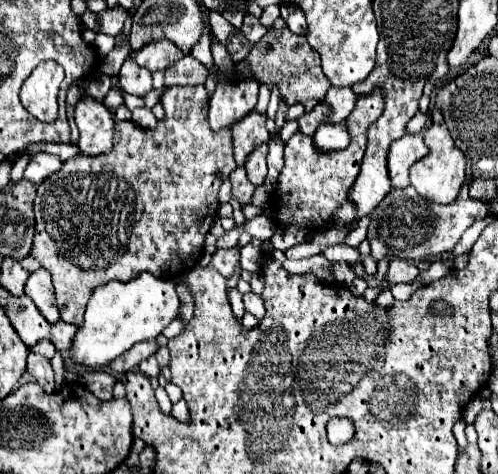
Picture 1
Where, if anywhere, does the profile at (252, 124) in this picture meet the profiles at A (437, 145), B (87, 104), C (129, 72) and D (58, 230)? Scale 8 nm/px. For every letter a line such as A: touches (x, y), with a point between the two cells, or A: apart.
A: apart
B: apart
C: apart
D: touches (232, 147)

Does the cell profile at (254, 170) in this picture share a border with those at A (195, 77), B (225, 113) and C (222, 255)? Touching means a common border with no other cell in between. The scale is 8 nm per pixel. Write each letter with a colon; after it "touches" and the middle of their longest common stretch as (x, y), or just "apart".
A: apart
B: apart
C: apart

